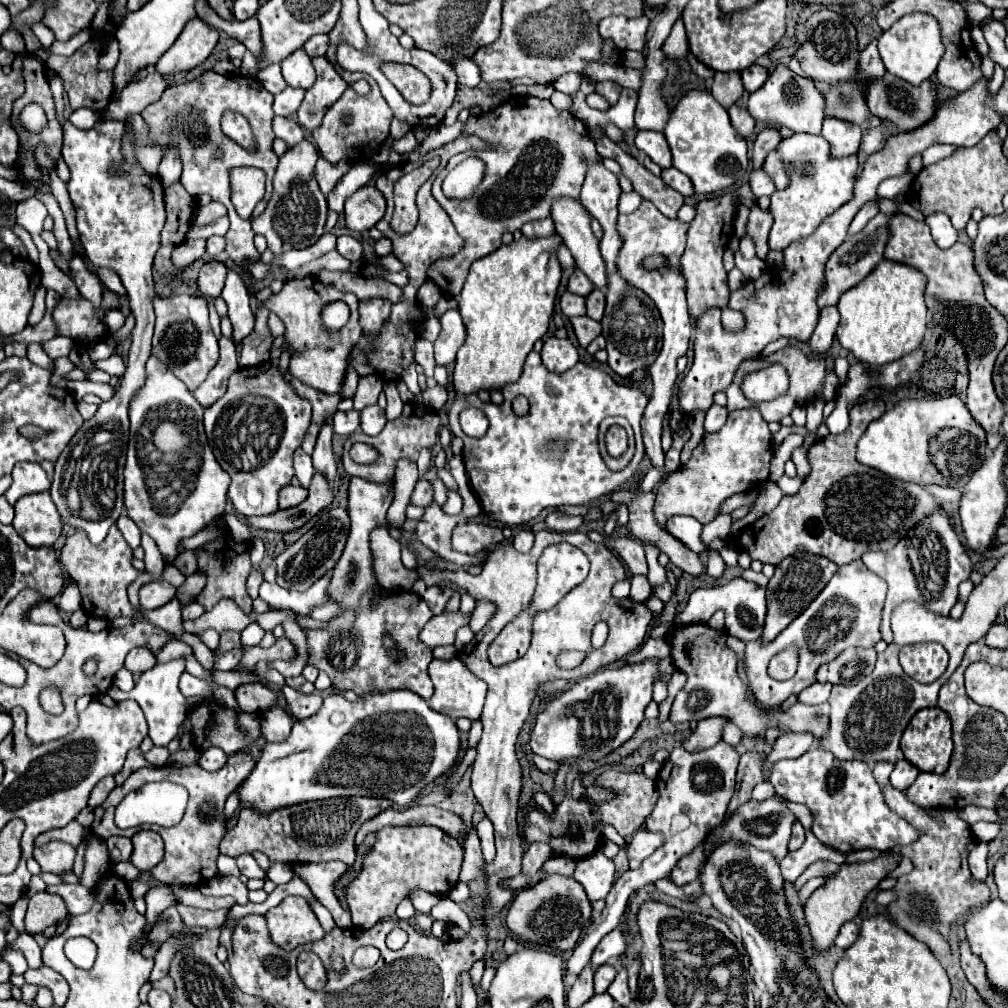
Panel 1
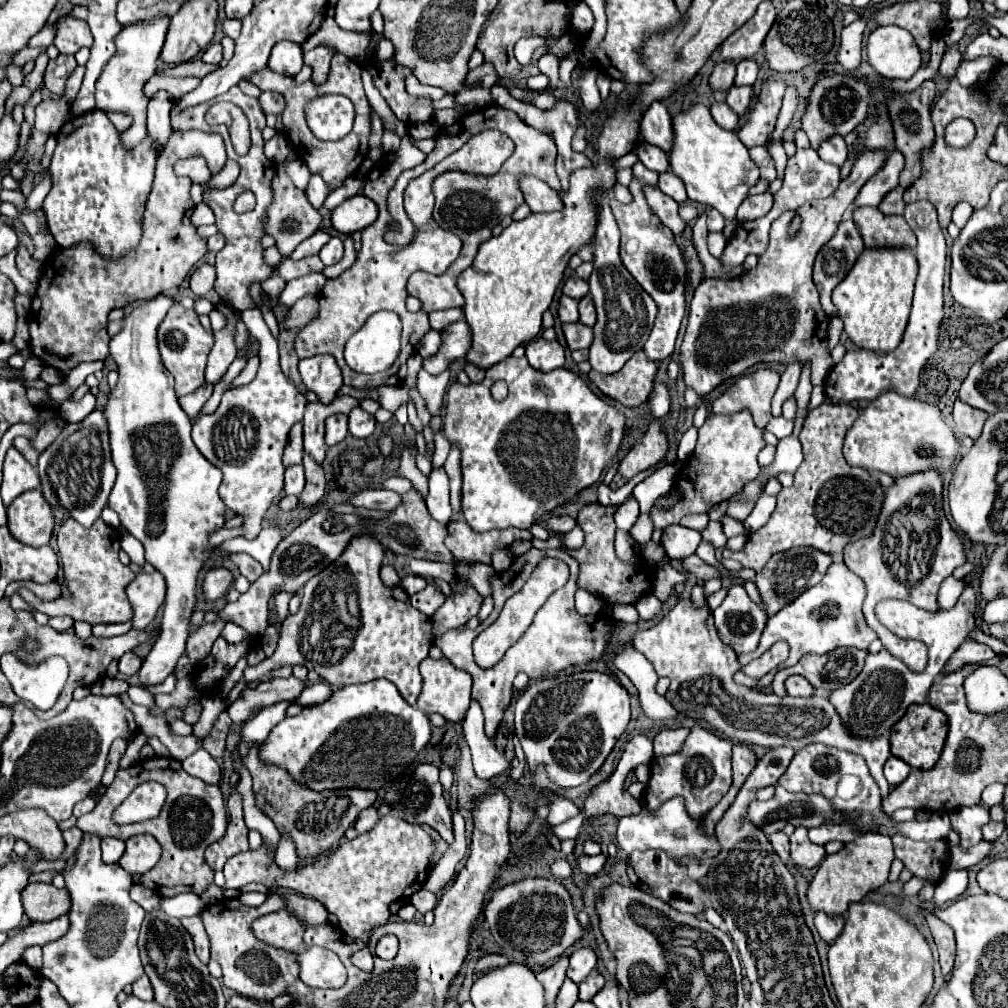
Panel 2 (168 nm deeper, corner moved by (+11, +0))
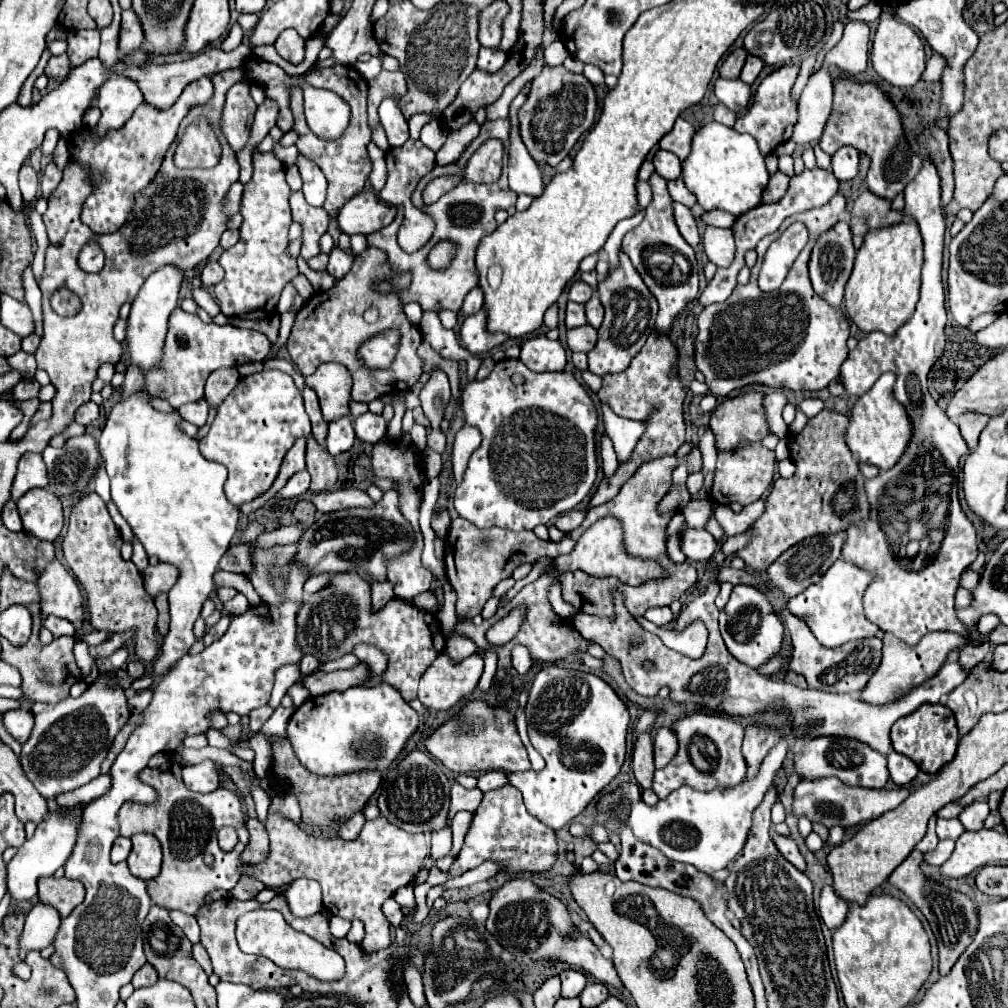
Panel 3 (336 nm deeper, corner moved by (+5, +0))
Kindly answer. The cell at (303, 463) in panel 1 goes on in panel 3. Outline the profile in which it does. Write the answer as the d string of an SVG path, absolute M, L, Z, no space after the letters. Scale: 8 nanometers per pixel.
M303 470L303 472L297 472L295 476L289 478L289 482L283 486L283 490L277 494L279 498L295 498L295 496L301 496L309 490L309 472Z

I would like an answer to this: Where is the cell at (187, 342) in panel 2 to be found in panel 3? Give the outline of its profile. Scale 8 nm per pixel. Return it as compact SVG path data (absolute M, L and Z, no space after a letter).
M175 308L169 320L169 334L165 336L163 368L147 372L147 388L151 388L153 398L163 398L173 408L179 408L187 402L197 402L203 398L205 380L213 370L225 366L241 366L247 362L261 362L265 360L269 348L271 342L261 332L237 328L231 324L205 324L197 314L187 314L181 308Z

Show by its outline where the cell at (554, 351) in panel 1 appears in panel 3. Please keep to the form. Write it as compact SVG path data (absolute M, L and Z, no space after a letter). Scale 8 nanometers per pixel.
M533 336L523 342L519 360L533 372L559 372L565 368L567 356L559 340Z

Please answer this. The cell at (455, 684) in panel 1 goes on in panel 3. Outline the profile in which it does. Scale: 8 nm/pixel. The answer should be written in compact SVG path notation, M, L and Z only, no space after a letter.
M441 652L421 676L417 698L429 710L449 710L477 688L481 674L483 658L479 654L453 662L445 652Z

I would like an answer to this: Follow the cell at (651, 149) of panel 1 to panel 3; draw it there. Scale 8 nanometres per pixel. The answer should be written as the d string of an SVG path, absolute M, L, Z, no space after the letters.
M659 150L653 158L653 164L655 164L657 174L665 180L677 180L681 176L681 162L677 160L675 154L667 150Z

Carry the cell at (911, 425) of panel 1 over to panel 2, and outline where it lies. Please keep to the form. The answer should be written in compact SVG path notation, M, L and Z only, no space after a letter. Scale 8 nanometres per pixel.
M885 392L873 400L849 428L843 454L851 466L861 466L871 474L883 472L897 478L925 470L947 472L953 466L959 448L961 444L953 428L943 420L943 414L935 404L905 398L897 392Z

